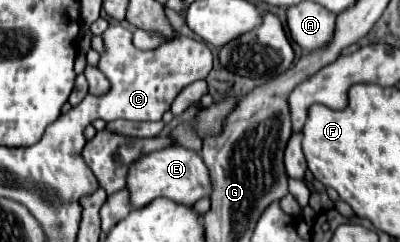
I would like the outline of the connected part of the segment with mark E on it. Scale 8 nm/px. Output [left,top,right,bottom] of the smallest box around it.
[126,145,210,209]

